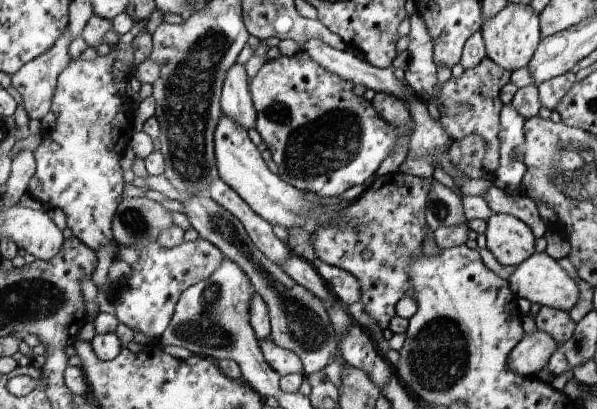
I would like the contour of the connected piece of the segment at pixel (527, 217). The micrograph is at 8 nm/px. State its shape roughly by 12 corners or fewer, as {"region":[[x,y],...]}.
{"region":[[492,184],[482,196],[493,213],[521,219],[536,238],[551,230],[535,202]]}

